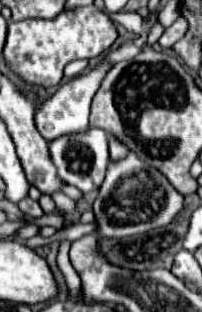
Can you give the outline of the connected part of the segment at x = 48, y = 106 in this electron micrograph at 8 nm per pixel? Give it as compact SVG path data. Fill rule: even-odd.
M99 62L91 72L87 74L81 74L73 80L69 80L67 84L63 84L51 98L47 98L47 102L37 108L35 112L35 124L37 124L37 130L41 132L41 136L45 140L53 140L53 138L61 138L61 136L67 136L67 134L81 134L85 130L89 130L89 106L91 106L91 98L93 94L97 92L105 72L111 68L111 64L107 62Z

